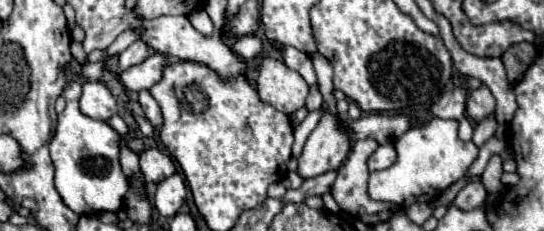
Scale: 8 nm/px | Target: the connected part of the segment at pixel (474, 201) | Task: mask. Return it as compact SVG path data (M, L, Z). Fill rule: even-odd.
M476 181L476 183L466 185L466 187L456 195L454 205L456 205L458 209L462 209L462 211L472 211L472 209L480 207L484 201L486 201L486 191L484 191L482 183Z

